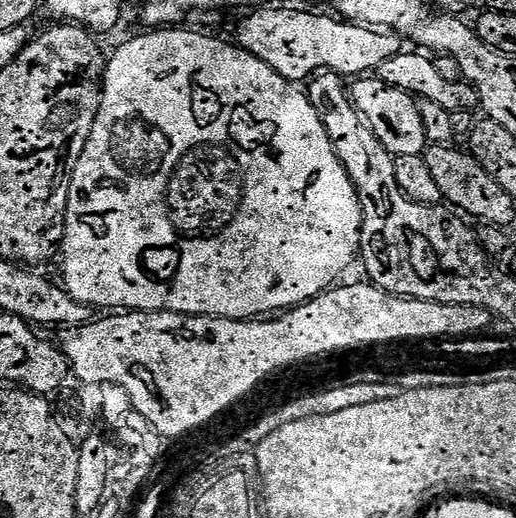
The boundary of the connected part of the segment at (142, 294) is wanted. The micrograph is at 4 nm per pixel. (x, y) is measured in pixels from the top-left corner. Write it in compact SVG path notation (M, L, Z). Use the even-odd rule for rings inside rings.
M158 27L158 28L155 28L155 29L154 29L154 30L153 30L153 31L146 31L146 32L150 32L150 33L142 33L142 34L140 34L140 35L139 35L139 37L134 37L134 38L132 38L132 39L131 39L131 41L126 41L126 42L124 42L124 43L123 43L123 45L122 45L122 46L120 46L120 47L119 47L119 49L118 49L118 50L116 50L116 51L115 51L115 53L114 53L114 54L113 54L113 53L112 53L112 52L111 52L111 53L110 53L110 54L109 54L109 57L108 57L108 60L107 60L107 62L106 62L106 74L104 74L104 75L103 75L103 76L102 76L102 98L101 98L101 99L100 99L100 101L99 101L99 103L98 103L98 114L97 114L97 115L96 115L96 117L95 117L95 119L94 119L94 122L93 122L93 123L92 123L92 129L91 129L91 131L90 131L90 134L89 134L89 135L88 135L88 139L87 139L87 140L86 140L86 146L85 146L85 147L84 147L84 151L83 151L83 152L82 152L82 154L81 154L81 155L80 155L80 159L79 159L79 160L78 160L78 162L77 162L77 163L75 163L75 165L74 165L74 173L73 173L73 175L72 175L72 176L71 176L71 177L70 177L70 194L69 194L69 195L68 195L68 207L67 207L67 208L66 208L66 226L65 226L65 227L64 227L64 235L63 235L63 236L62 236L62 244L61 244L61 246L60 246L60 258L61 258L61 257L62 257L62 277L61 277L61 276L60 276L60 281L61 281L61 284L62 284L62 285L63 285L63 286L64 286L64 288L65 288L65 290L66 290L66 293L67 293L67 294L68 294L68 295L72 295L72 299L73 299L73 300L74 300L74 301L79 301L79 302L80 302L80 304L81 304L81 305L88 305L88 306L90 306L90 308L91 308L91 309L93 309L93 310L95 310L95 311L101 311L101 309L108 309L108 310L104 310L104 311L141 311L141 312L143 312L143 313L188 313L188 314L191 314L191 315L193 315L193 316L196 316L196 317L225 317L225 318L227 318L227 319L258 319L258 318L261 318L261 317L262 317L262 316L263 316L263 315L274 315L274 314L277 314L277 313L278 313L278 312L279 312L279 311L289 311L289 310L291 310L291 309L293 309L293 308L295 308L295 307L297 307L297 306L299 306L299 305L305 305L305 304L306 304L306 302L308 302L308 301L310 301L310 300L311 300L311 299L312 299L312 298L313 298L313 297L318 297L318 296L319 296L319 294L321 294L321 293L324 293L324 292L326 292L326 290L327 290L327 289L329 289L329 288L331 288L331 286L333 286L333 285L334 285L334 284L335 284L335 282L337 282L337 281L338 281L338 280L339 280L339 279L340 279L340 278L338 278L338 277L339 277L339 276L340 276L340 275L341 275L341 274L342 274L342 273L343 273L343 272L344 272L344 271L345 271L345 270L346 270L346 269L347 269L347 268L348 268L348 267L349 267L349 265L350 265L350 263L351 263L351 262L352 262L352 261L353 261L353 259L354 259L354 261L355 261L355 259L356 259L356 256L357 256L357 253L358 253L358 252L359 252L359 249L360 249L360 248L361 248L361 230L362 230L362 208L361 208L361 207L360 207L360 203L359 203L359 202L358 202L358 196L357 196L357 195L356 195L356 191L355 191L355 190L354 190L354 184L353 184L353 183L352 183L352 181L351 181L351 180L350 180L350 179L348 179L348 173L347 173L347 172L346 172L346 171L344 171L344 167L343 167L343 166L342 166L342 164L341 164L341 163L340 163L340 159L339 159L339 158L338 158L338 156L337 156L337 155L336 155L336 151L335 151L335 150L334 150L334 148L333 148L333 147L332 147L332 139L328 139L328 131L324 131L324 123L320 123L320 115L316 115L316 107L312 107L312 103L311 103L311 102L310 102L310 98L309 98L309 96L307 96L307 94L306 94L306 93L305 93L305 92L303 92L303 90L302 90L302 93L301 93L301 91L300 91L300 90L298 90L298 89L301 89L301 88L299 88L299 86L298 86L298 85L297 85L297 84L295 84L295 82L292 82L292 81L289 81L289 80L288 80L288 79L284 79L284 78L283 78L283 77L281 77L281 76L280 76L280 75L276 75L276 71L272 71L272 67L268 67L268 63L264 63L264 62L263 62L263 61L261 61L261 60L260 60L260 59L256 59L256 58L255 58L255 57L253 57L253 55L252 55L252 54L251 54L251 53L249 53L249 52L248 52L248 51L244 51L244 50L243 50L243 49L239 49L239 48L238 48L238 46L237 46L237 44L234 44L234 43L231 43L231 42L230 42L230 45L229 45L229 43L228 43L228 42L226 42L226 41L217 41L217 39L216 39L216 38L214 38L214 37L205 37L205 35L204 35L204 34L202 34L202 33L193 33L193 31L192 31L192 30L190 30L190 29L174 29L174 28L178 28L178 27Z

